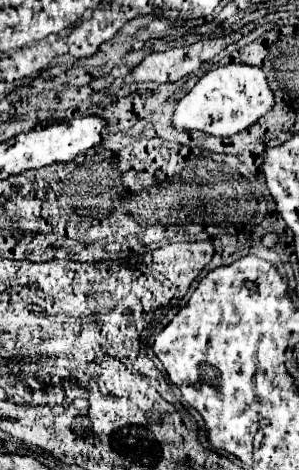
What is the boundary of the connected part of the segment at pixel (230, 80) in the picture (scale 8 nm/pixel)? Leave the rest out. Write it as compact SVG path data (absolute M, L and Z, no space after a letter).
M228 64L206 72L198 84L176 104L174 126L180 130L200 130L214 136L232 136L254 126L274 108L274 90L258 66Z

